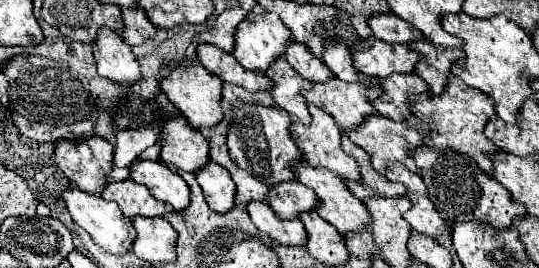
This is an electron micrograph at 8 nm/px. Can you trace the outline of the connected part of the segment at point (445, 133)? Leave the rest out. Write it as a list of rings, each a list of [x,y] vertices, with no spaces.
[[[449,73],[447,85],[441,95],[431,95],[431,93],[411,95],[409,111],[429,125],[431,133],[425,139],[427,145],[441,147],[441,149],[455,149],[459,153],[471,155],[487,175],[493,175],[493,161],[489,155],[497,151],[497,147],[483,135],[483,127],[487,125],[489,119],[497,115],[495,115],[495,103],[491,103],[491,99],[483,95],[483,91],[475,91],[467,87],[463,81],[459,81],[455,75]]]

